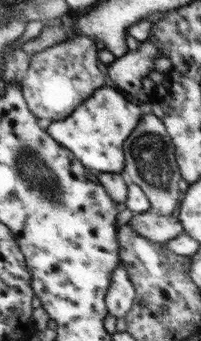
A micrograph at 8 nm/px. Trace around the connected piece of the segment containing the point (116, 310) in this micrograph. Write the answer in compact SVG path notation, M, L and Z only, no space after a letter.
M120 264L115 272L112 272L111 288L108 288L107 305L108 312L116 318L125 317L132 308L136 296L135 288L130 282L128 270L124 264Z

